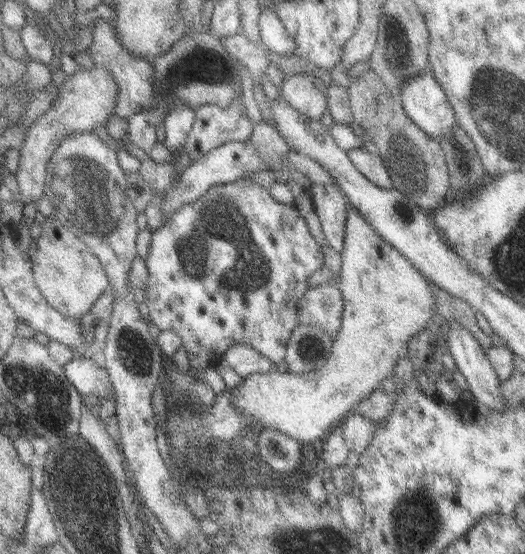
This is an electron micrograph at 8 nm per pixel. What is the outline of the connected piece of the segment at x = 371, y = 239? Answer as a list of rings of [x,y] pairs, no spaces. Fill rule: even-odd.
[[[348,206],[342,239],[342,250],[339,253],[340,268],[338,273],[337,288],[342,298],[342,321],[339,330],[332,338],[332,347],[329,356],[325,359],[325,362],[320,367],[317,367],[315,371],[303,374],[289,374],[287,371],[279,372],[277,368],[269,370],[267,374],[253,374],[247,376],[245,379],[241,379],[239,384],[235,388],[231,389],[230,401],[232,407],[236,412],[240,412],[242,416],[250,418],[250,422],[255,422],[259,426],[263,426],[264,429],[271,429],[296,440],[301,445],[311,444],[315,440],[325,437],[325,435],[340,423],[347,414],[351,413],[352,408],[363,398],[369,396],[375,390],[379,390],[383,379],[391,376],[392,368],[395,361],[399,356],[406,354],[406,342],[418,332],[424,329],[429,329],[433,324],[433,308],[435,308],[435,301],[433,298],[433,290],[431,290],[430,284],[425,280],[423,276],[415,269],[409,261],[407,261],[397,250],[394,250],[387,242],[383,241],[378,234],[365,222],[365,219],[354,209]]]

